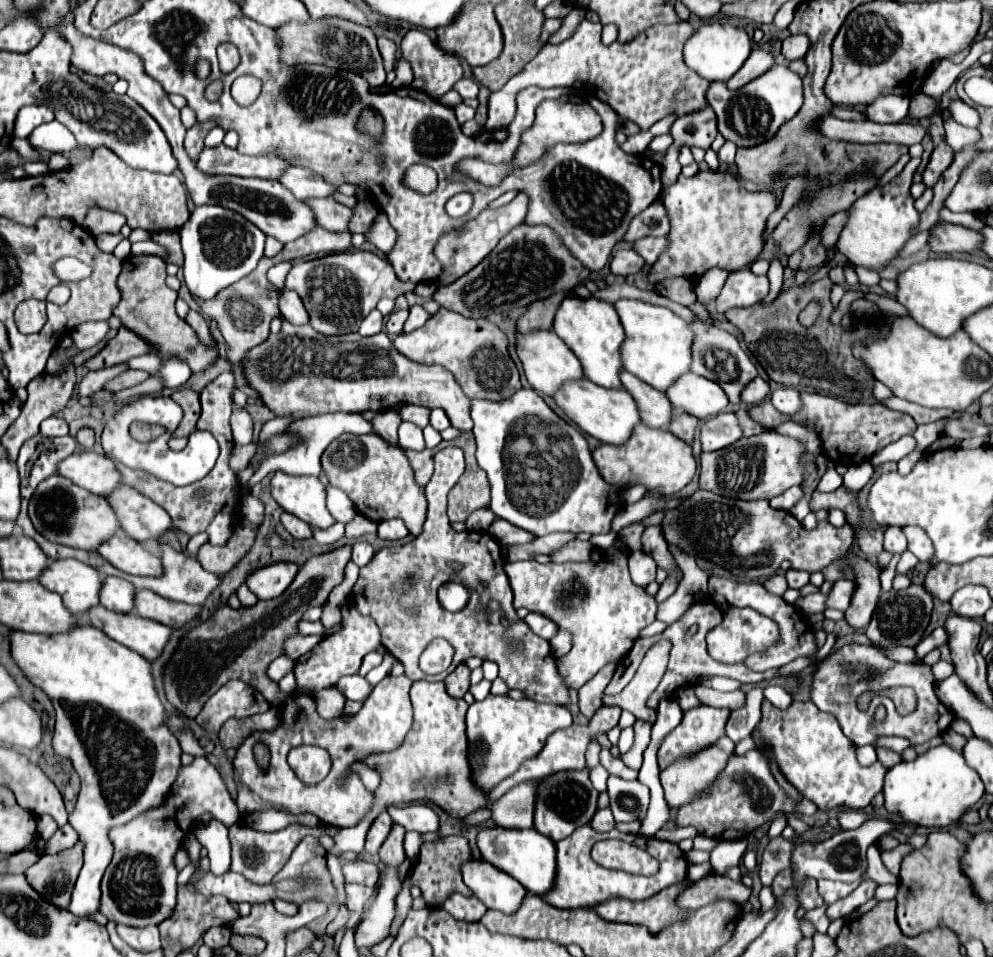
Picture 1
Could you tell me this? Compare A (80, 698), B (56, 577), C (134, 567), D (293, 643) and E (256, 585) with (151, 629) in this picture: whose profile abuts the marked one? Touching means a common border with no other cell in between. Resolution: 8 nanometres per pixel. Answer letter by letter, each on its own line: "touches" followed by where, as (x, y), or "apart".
A: touches (117, 641)
B: touches (90, 608)
C: apart
D: apart
E: apart

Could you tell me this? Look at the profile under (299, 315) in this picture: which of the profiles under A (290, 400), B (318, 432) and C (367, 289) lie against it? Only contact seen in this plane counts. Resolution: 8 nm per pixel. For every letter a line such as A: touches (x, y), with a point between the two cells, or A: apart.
A: touches (296, 324)
B: apart
C: touches (301, 301)

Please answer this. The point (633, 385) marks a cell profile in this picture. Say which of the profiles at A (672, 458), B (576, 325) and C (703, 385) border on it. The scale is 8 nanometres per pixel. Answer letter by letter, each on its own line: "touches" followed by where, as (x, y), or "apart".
A: touches (652, 426)
B: touches (619, 379)
C: touches (668, 400)

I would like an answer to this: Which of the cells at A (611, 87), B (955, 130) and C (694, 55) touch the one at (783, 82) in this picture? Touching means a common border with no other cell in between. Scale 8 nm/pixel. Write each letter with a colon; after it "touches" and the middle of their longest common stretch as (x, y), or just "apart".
A: touches (705, 93)
B: apart
C: touches (716, 80)

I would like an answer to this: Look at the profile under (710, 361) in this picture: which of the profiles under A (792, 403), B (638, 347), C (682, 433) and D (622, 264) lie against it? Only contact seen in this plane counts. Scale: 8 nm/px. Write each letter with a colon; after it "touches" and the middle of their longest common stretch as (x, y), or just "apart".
A: apart
B: touches (690, 345)
C: apart
D: apart

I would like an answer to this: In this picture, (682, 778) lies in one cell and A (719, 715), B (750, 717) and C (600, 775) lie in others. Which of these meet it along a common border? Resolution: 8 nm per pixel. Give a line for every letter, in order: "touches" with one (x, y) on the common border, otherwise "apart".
A: touches (693, 751)
B: touches (730, 738)
C: apart

